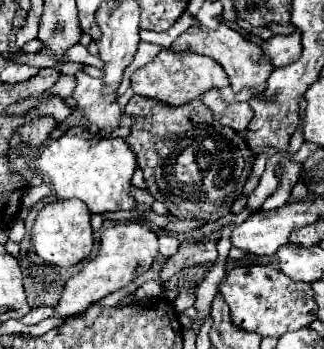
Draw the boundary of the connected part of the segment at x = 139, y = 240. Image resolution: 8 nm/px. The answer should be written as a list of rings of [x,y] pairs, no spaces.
[[[129,222],[129,224],[117,224],[101,234],[101,244],[97,254],[83,266],[81,272],[71,276],[61,292],[59,302],[55,304],[55,318],[57,316],[79,316],[87,312],[87,308],[111,292],[125,288],[131,280],[147,272],[157,256],[157,234],[139,222]]]

